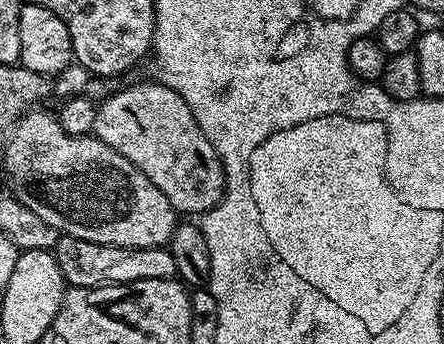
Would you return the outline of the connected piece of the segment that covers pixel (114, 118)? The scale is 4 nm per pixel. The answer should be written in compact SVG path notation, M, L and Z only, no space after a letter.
M158 80L139 82L136 86L127 86L116 94L109 94L102 99L104 102L98 103L94 137L109 144L109 148L121 152L121 156L133 163L163 193L171 207L180 215L202 216L212 210L222 200L225 192L223 165L213 144L209 144L205 132L201 132L189 104L185 104L185 100L181 100L181 96L173 92L173 88L164 86Z

